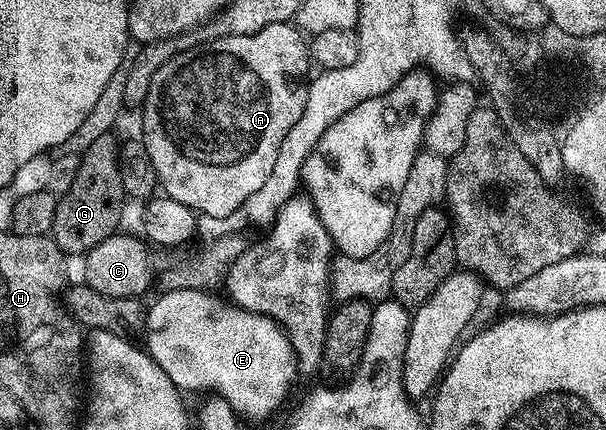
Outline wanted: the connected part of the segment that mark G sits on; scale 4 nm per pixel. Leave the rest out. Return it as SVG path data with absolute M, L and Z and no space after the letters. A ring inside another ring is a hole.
M114 132L98 136L88 145L78 159L78 172L72 188L57 199L52 241L63 255L84 256L100 240L108 240L121 226L122 209L128 204L123 175L123 159L120 157L120 144Z

